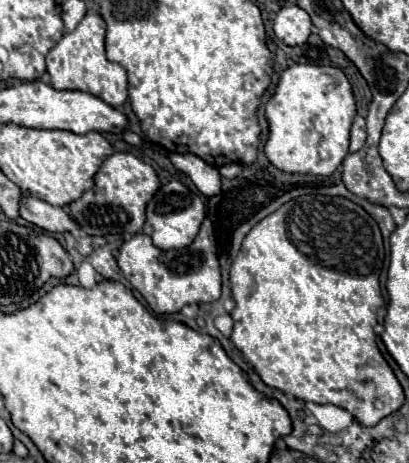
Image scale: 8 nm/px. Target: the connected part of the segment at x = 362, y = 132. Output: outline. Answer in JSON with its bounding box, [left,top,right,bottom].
[351,116,367,152]

